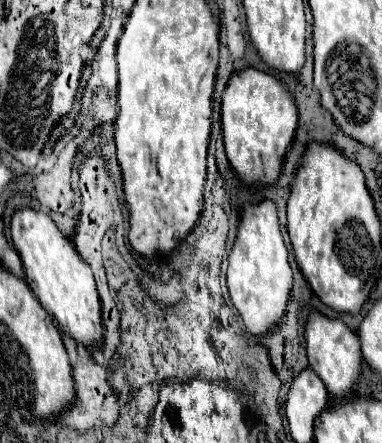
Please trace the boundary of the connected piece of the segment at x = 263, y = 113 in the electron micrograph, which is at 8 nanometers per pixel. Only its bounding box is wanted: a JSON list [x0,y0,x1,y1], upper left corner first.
[221,67,297,185]

